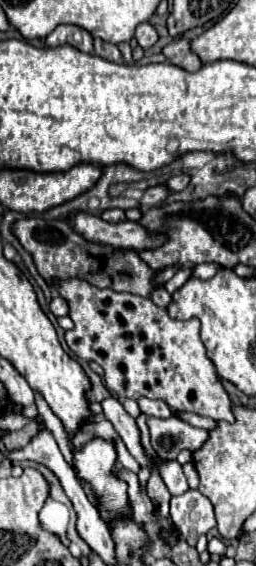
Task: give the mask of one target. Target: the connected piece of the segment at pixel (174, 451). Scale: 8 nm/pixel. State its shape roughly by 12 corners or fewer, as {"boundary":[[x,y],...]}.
{"boundary":[[149,417],[155,453],[175,459],[195,453],[209,439],[207,429],[177,417]]}

